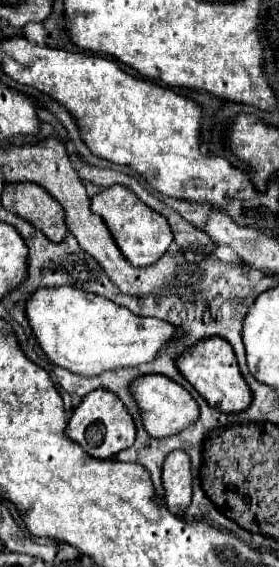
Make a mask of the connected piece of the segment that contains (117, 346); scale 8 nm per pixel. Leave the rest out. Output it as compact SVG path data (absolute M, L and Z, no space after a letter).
M67 285L57 289L37 289L27 301L27 319L45 355L55 365L83 377L95 377L125 367L139 369L183 337L181 327L163 323L155 317L133 315L129 309L119 307L101 295Z

